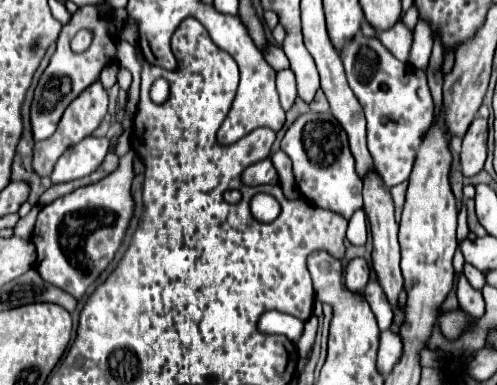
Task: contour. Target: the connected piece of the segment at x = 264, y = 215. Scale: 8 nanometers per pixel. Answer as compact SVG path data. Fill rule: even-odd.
M258 194L252 198L252 214L256 220L272 222L280 214L280 204L270 194Z

